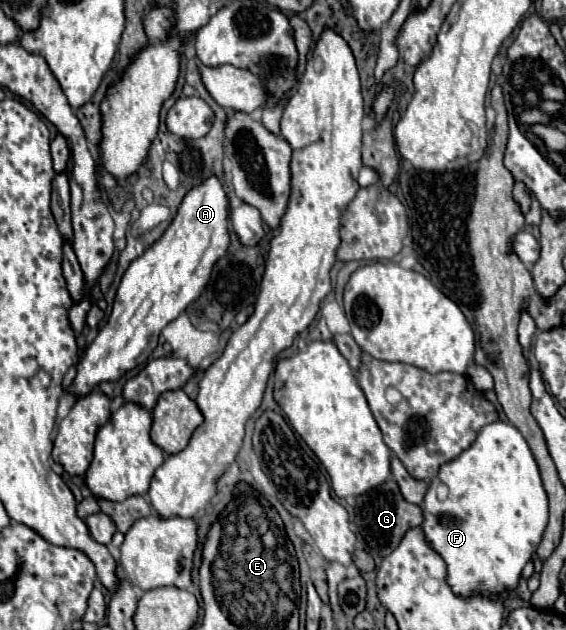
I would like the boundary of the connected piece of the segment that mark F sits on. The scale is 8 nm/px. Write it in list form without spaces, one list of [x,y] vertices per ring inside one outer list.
[[[495,421],[495,423],[485,425],[479,431],[475,443],[469,449],[465,449],[453,461],[445,463],[441,467],[439,475],[430,483],[425,494],[425,501],[423,501],[423,525],[421,525],[423,535],[425,535],[427,543],[433,547],[433,551],[439,553],[443,557],[443,561],[447,563],[447,583],[449,583],[449,587],[453,589],[455,595],[459,595],[463,599],[469,599],[473,595],[485,595],[487,599],[495,599],[499,595],[507,595],[507,593],[515,591],[519,587],[521,571],[523,571],[525,563],[531,559],[533,551],[537,549],[537,545],[541,541],[545,525],[547,525],[547,493],[543,489],[543,483],[541,483],[541,477],[539,477],[539,469],[537,469],[537,463],[533,459],[533,453],[529,449],[527,441],[523,439],[523,435],[519,433],[519,429],[515,429],[511,423],[503,423],[503,421]]]

